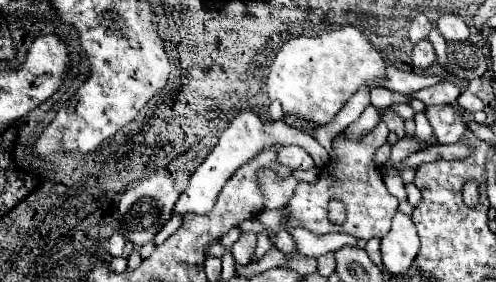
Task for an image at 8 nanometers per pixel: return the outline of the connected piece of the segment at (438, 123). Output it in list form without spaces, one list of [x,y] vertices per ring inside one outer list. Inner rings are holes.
[[[431,105],[425,107],[425,115],[433,127],[433,133],[441,145],[453,145],[461,139],[467,125],[461,119],[461,113],[453,105]]]

